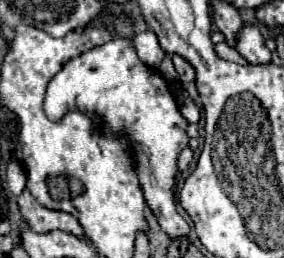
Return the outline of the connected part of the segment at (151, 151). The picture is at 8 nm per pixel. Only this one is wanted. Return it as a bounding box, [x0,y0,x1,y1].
[44,37,190,239]

